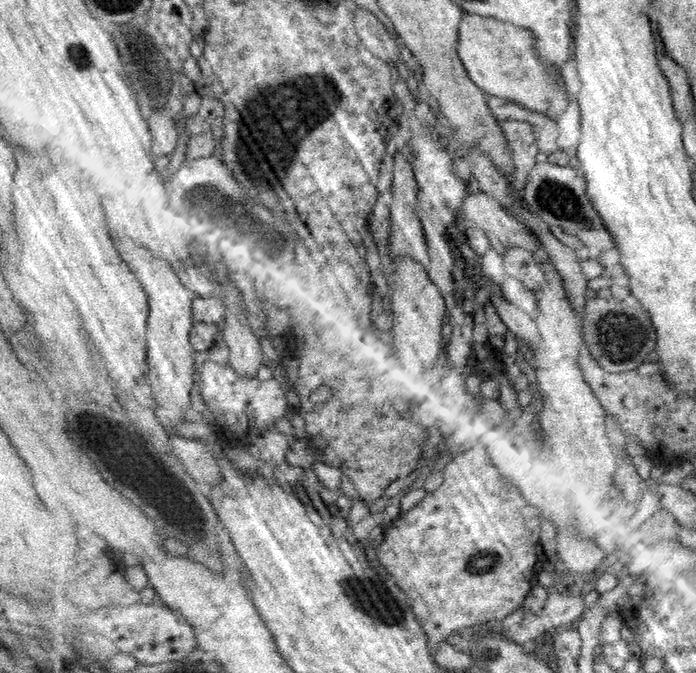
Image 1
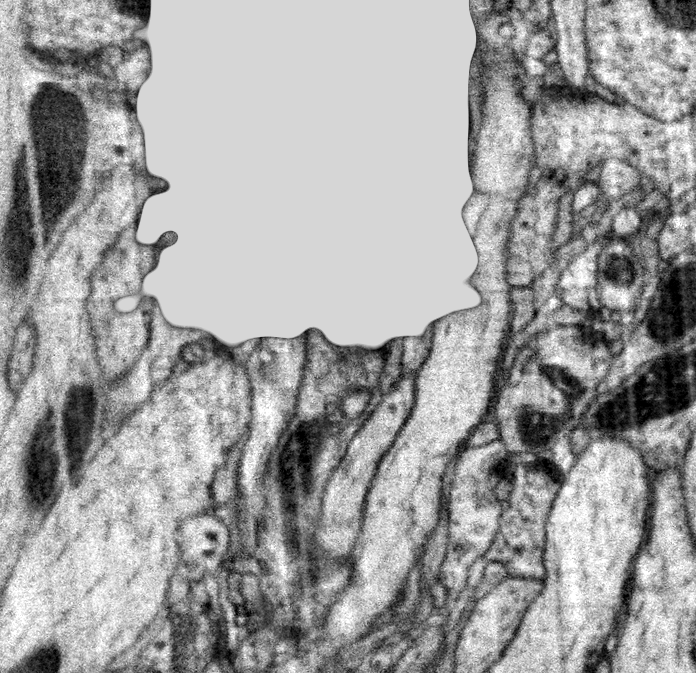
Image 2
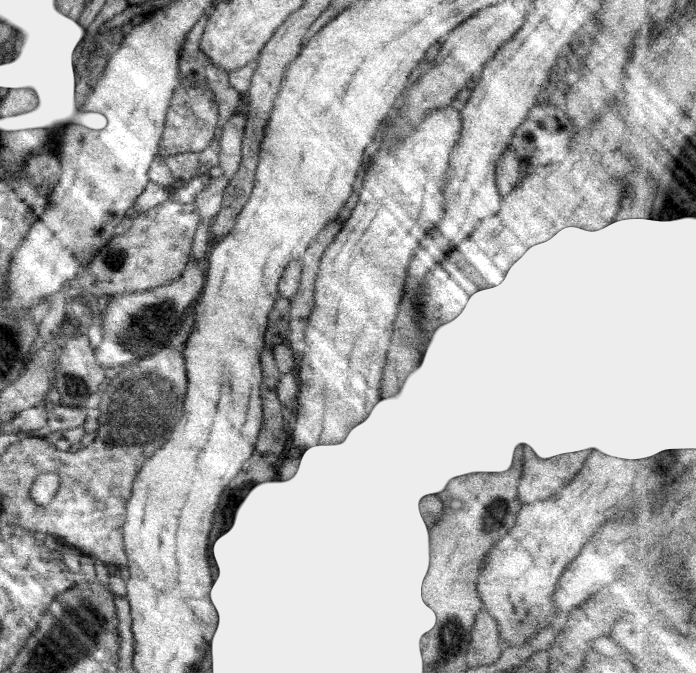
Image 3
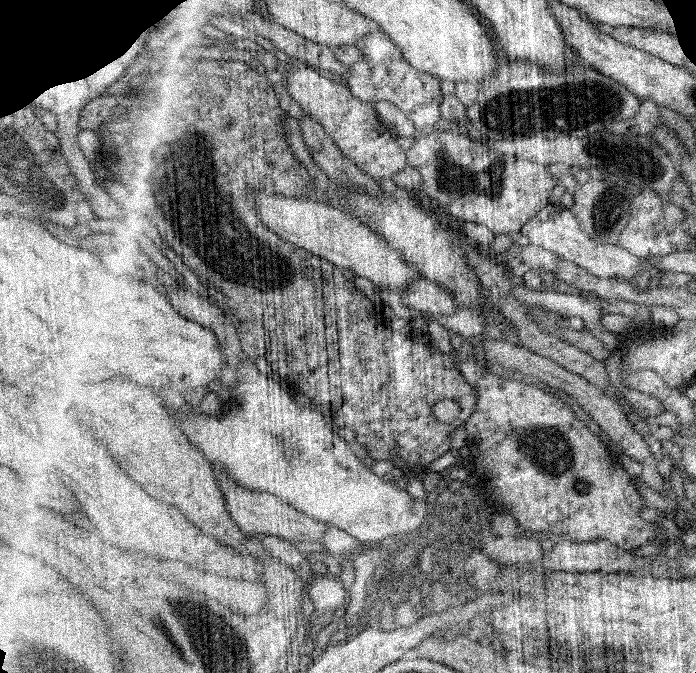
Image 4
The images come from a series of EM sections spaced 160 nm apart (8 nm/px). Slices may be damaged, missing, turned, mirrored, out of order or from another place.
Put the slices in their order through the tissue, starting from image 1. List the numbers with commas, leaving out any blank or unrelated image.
1, 4, 2, 3

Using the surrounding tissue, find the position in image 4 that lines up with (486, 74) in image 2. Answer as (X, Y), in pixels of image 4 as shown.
(614, 465)

